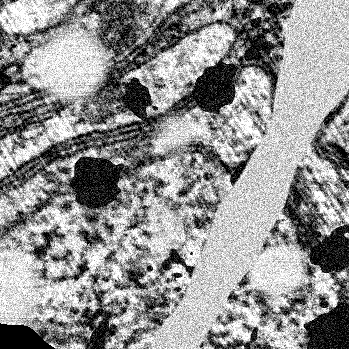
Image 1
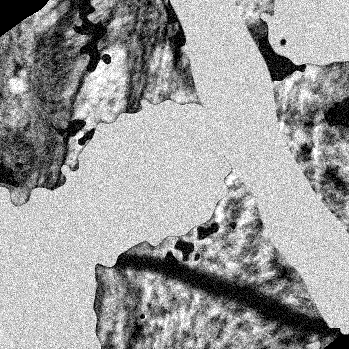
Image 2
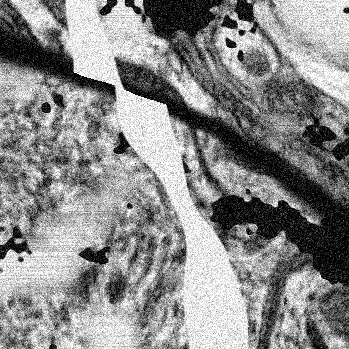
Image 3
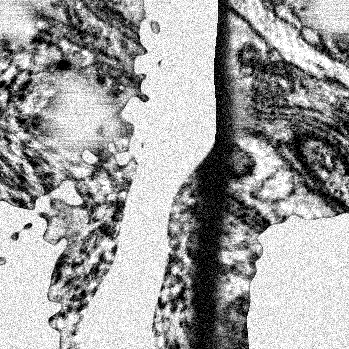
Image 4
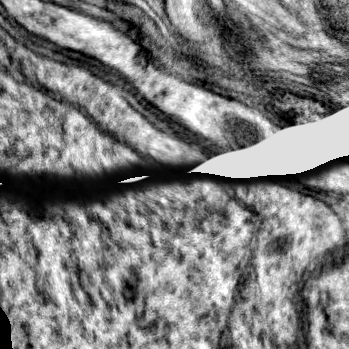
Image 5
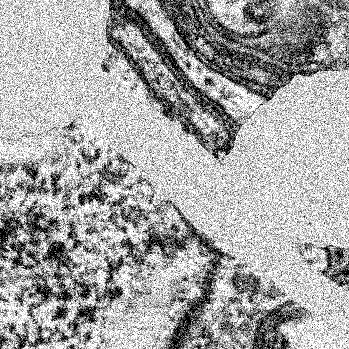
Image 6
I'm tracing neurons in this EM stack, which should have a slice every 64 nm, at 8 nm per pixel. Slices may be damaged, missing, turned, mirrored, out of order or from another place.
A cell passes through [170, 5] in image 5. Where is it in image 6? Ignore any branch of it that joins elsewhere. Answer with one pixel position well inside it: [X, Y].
[248, 4]

